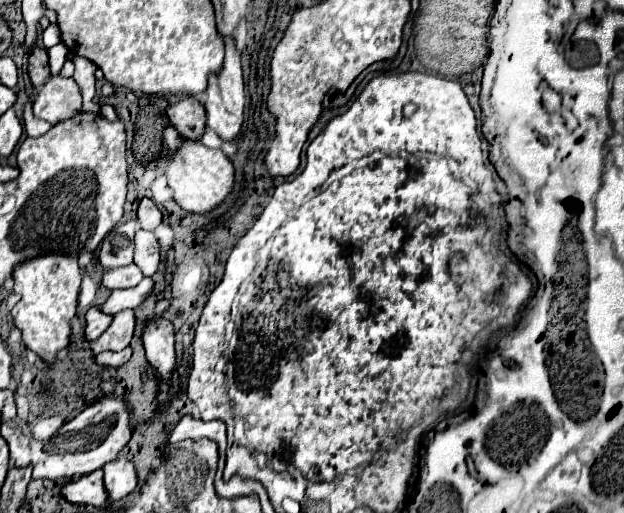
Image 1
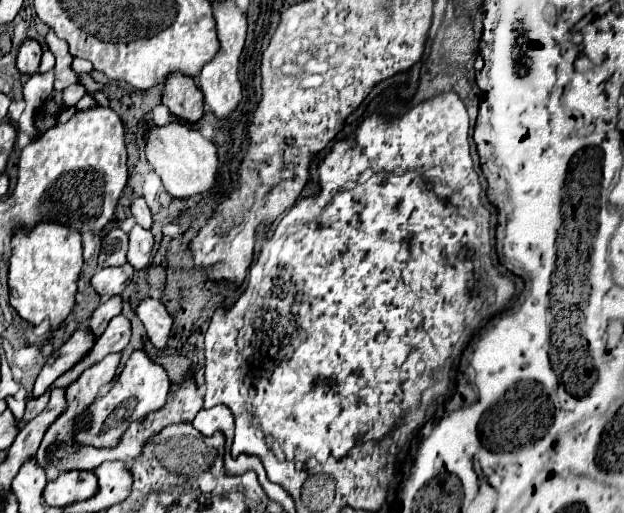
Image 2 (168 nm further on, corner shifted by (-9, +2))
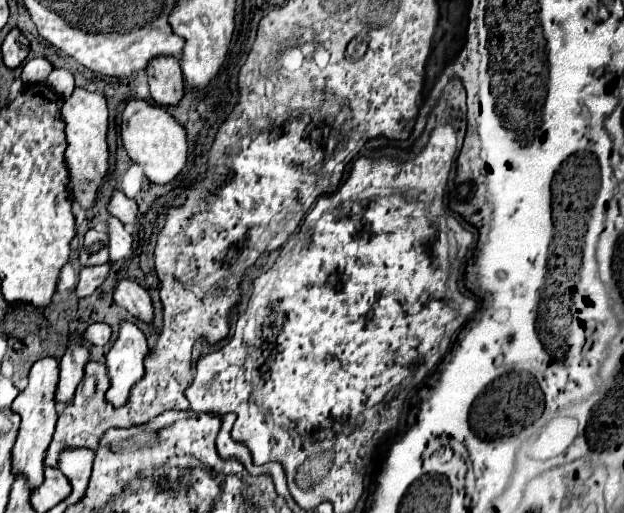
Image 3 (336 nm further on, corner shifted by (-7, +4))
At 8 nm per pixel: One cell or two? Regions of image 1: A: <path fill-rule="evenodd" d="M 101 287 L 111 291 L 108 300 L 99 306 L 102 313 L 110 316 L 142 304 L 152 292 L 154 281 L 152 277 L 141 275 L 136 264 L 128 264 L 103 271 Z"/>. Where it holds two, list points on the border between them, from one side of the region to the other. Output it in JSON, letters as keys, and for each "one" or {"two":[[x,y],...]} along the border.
{"A":{"two":[[144,276],[137,284],[131,287],[118,288],[111,291]]}}

